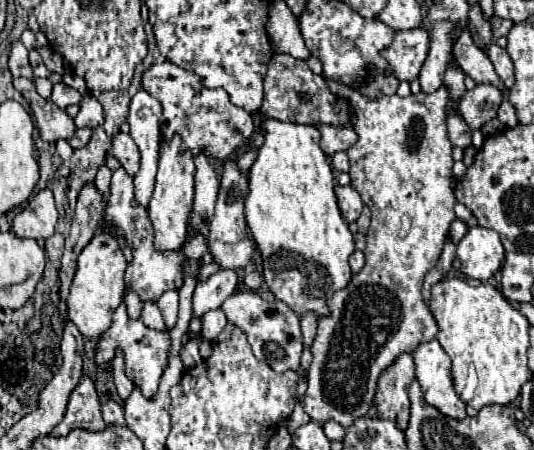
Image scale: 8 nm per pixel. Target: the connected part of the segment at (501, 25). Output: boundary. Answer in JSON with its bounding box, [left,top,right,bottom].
[489,17,513,41]

